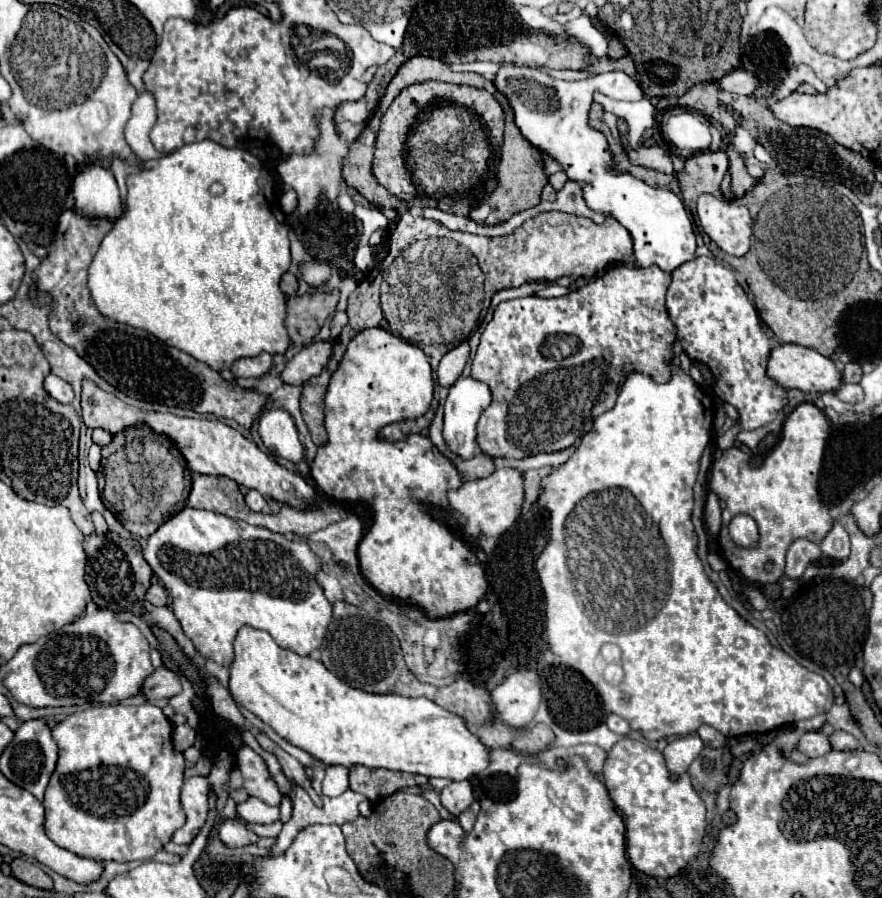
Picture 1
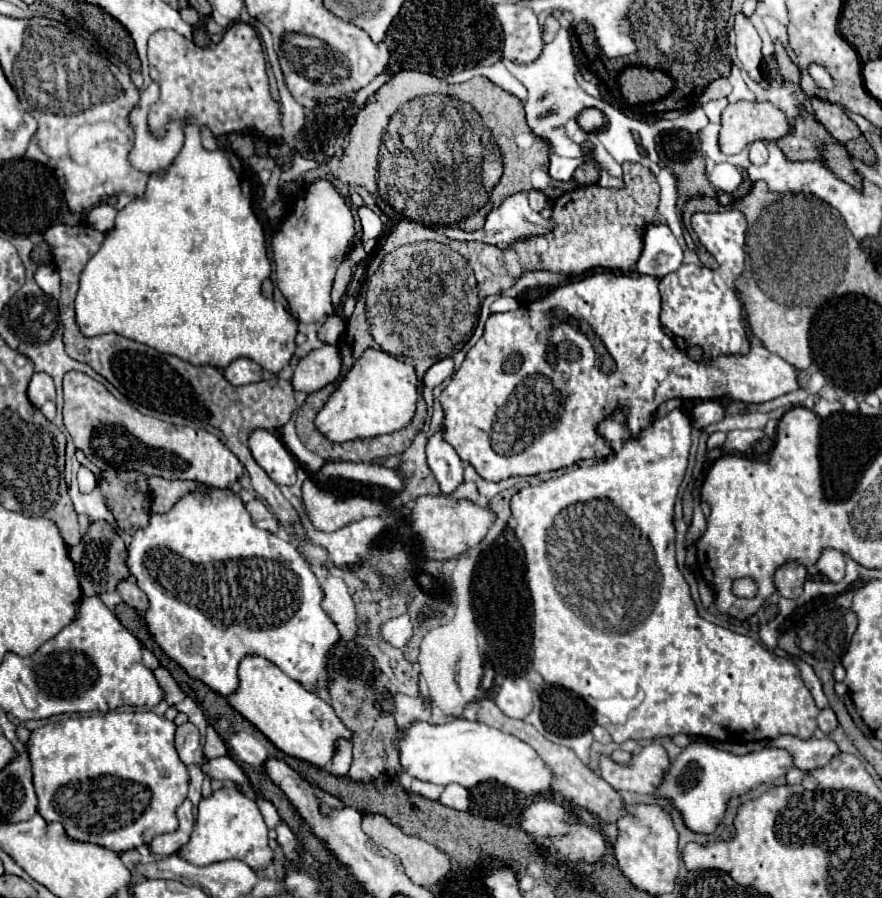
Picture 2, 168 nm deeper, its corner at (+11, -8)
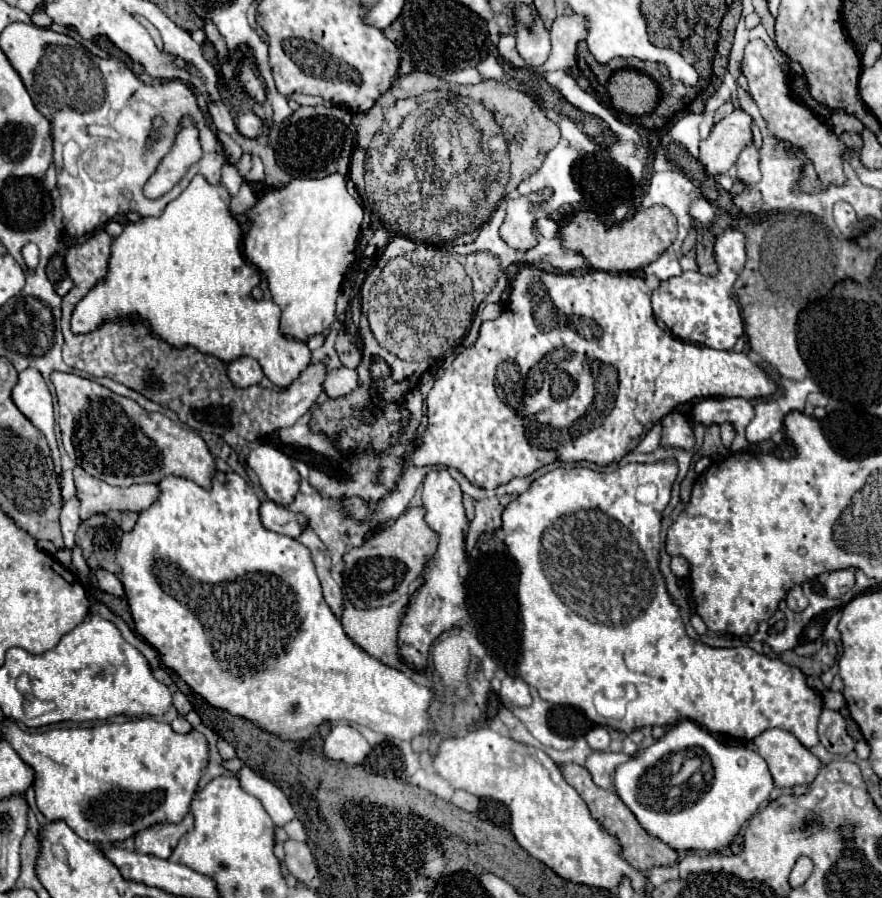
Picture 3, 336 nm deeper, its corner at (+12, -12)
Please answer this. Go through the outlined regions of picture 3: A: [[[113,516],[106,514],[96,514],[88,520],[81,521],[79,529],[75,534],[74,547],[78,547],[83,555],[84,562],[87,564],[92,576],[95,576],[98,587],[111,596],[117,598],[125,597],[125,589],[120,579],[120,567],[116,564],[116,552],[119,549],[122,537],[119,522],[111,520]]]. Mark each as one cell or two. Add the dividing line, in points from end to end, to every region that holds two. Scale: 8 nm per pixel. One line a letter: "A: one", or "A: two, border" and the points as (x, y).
A: two, border (90, 571), (102, 568), (118, 576)

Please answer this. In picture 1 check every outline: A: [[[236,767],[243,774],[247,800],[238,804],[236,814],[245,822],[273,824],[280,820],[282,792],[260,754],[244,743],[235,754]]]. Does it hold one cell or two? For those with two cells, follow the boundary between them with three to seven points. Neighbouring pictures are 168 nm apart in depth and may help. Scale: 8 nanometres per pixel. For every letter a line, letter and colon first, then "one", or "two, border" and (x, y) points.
A: two, border (248, 796), (252, 795), (263, 799), (271, 805), (279, 806)

